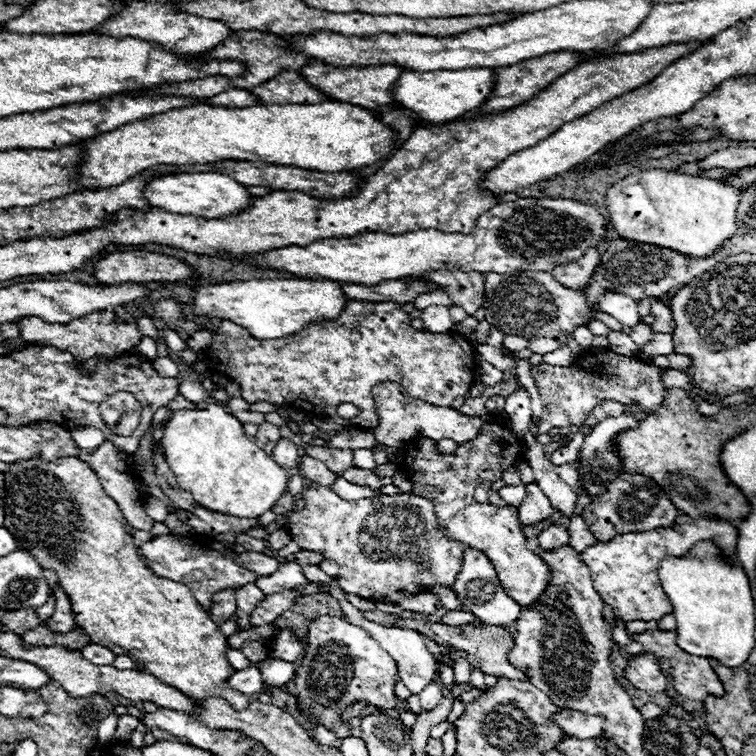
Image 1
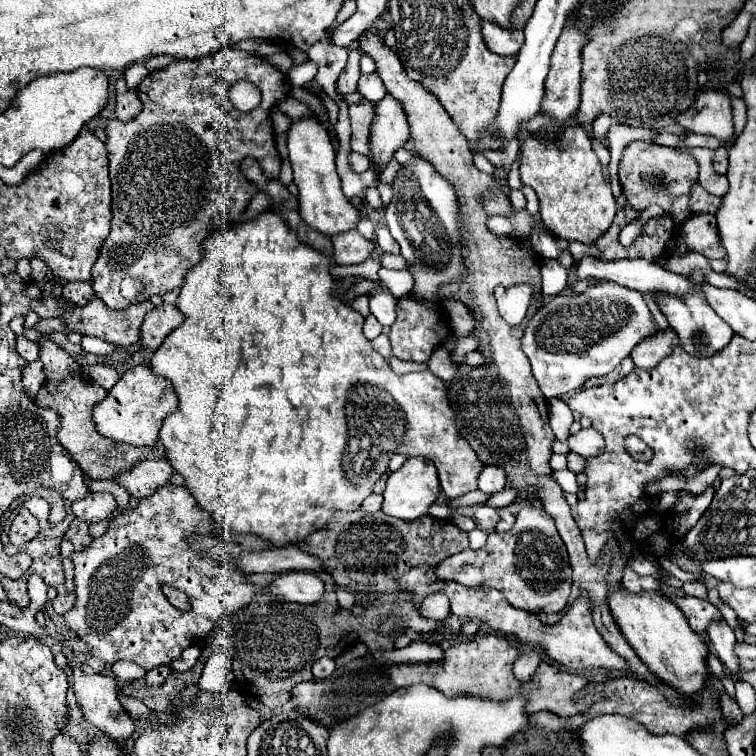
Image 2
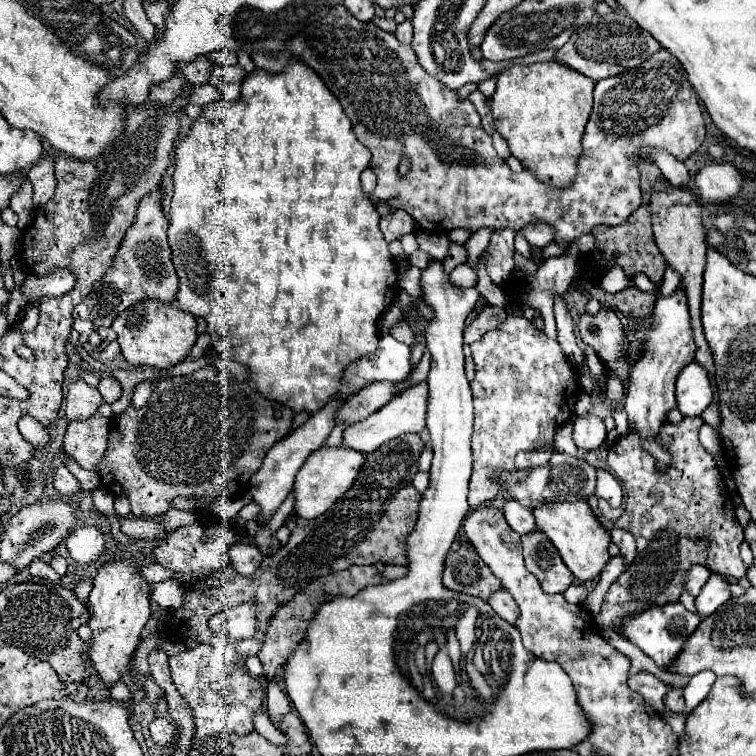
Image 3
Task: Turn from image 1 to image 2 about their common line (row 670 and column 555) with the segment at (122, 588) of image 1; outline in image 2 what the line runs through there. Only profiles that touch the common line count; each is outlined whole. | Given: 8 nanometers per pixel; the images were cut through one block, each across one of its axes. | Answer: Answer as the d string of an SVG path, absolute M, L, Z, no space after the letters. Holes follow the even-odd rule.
M566 126L564 134L560 138L556 138L554 142L546 142L546 140L530 136L528 140L524 140L520 156L522 156L522 164L520 164L522 184L528 184L534 188L534 192L540 200L542 220L552 232L562 232L558 236L562 236L568 242L576 240L582 244L594 244L610 228L614 214L618 210L616 200L612 194L610 180L604 176L602 166L590 146L590 138L582 126Z

